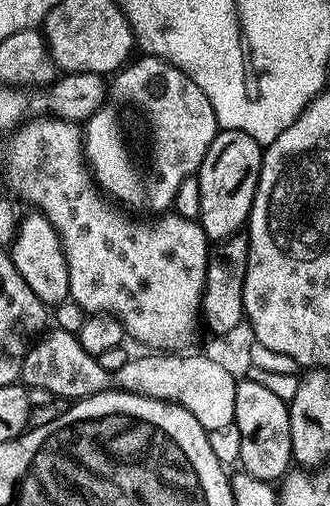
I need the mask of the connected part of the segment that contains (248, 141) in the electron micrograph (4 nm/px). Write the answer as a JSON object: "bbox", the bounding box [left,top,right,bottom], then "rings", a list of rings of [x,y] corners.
{"bbox":[197,129,263,241],"rings":[[[222,129],[216,133],[197,171],[200,214],[198,217],[208,241],[225,241],[246,225],[262,166],[263,148],[251,136],[236,130]]]}

